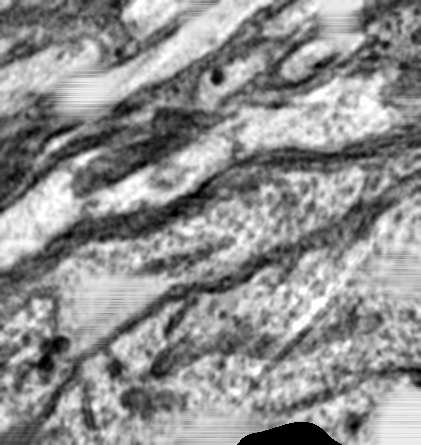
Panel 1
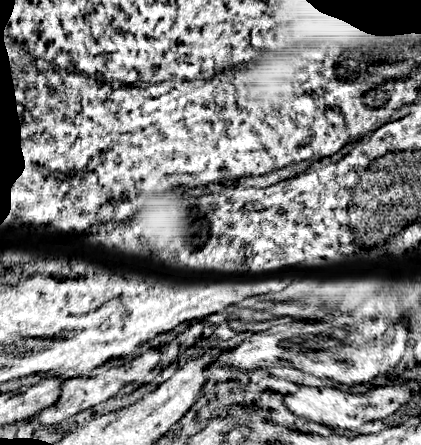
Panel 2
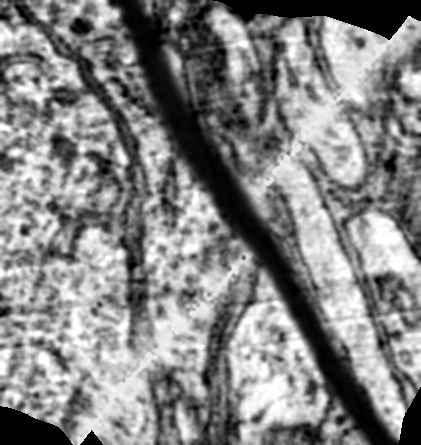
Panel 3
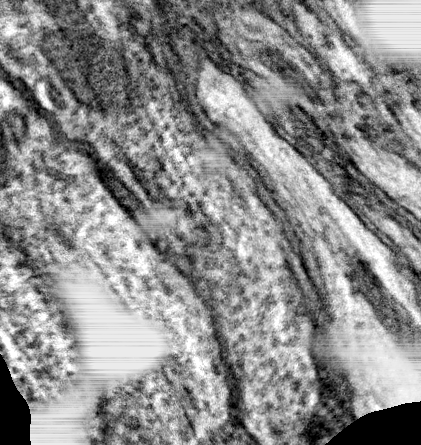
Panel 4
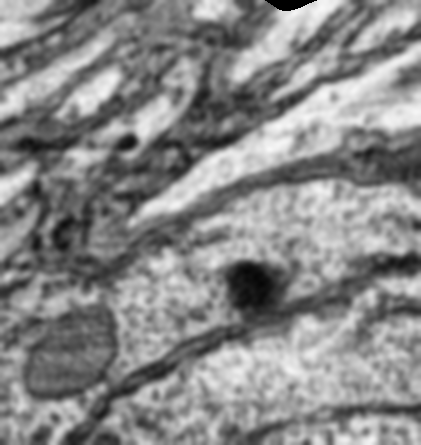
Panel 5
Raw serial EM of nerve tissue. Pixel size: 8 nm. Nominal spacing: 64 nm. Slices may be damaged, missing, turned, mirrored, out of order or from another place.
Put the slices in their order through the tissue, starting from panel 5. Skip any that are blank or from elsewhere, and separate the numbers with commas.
5, 2, 4, 3, 1

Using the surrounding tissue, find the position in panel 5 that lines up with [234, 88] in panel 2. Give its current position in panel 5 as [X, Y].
[248, 423]

